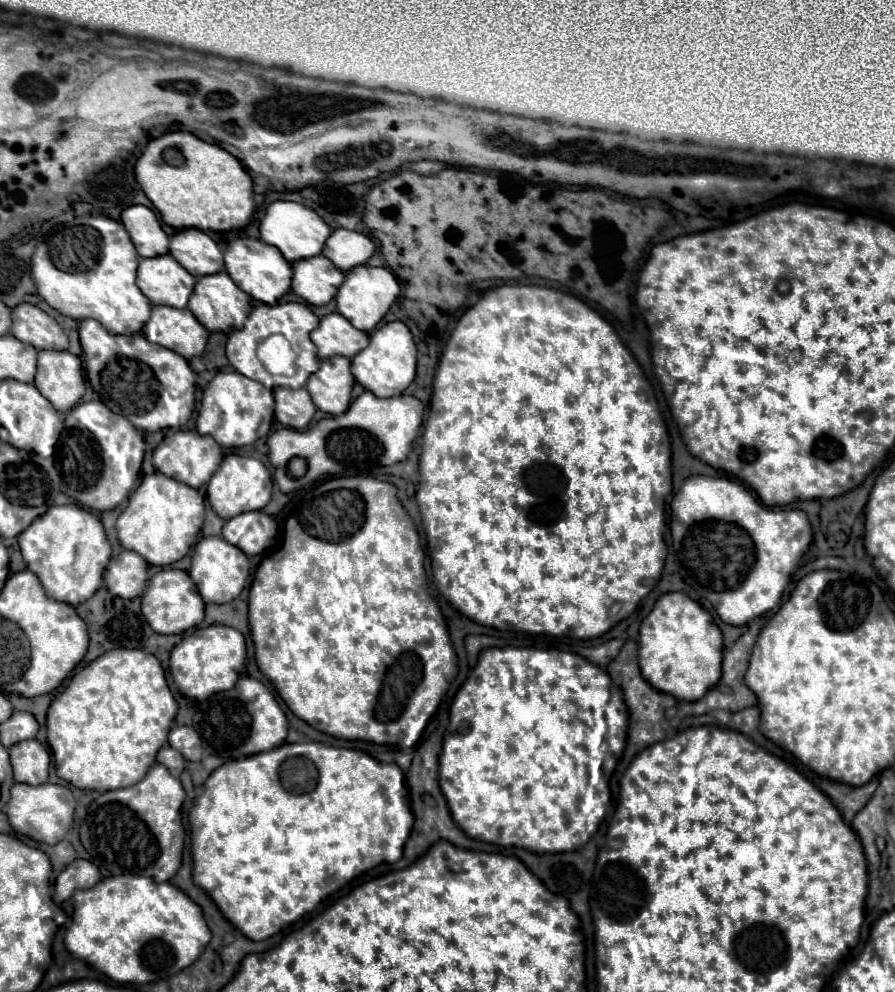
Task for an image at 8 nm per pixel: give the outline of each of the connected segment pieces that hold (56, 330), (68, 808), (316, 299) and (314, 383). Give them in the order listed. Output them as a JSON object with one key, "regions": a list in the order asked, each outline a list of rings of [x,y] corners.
{"regions":[[[[18,304],[12,310],[12,336],[16,336],[24,344],[34,346],[36,350],[68,350],[68,336],[64,334],[60,324],[34,304]]],[[[14,784],[10,788],[10,802],[6,804],[6,816],[14,832],[24,834],[36,842],[56,844],[72,828],[74,818],[74,796],[66,786],[60,784]]],[[[322,254],[308,260],[298,260],[292,264],[292,270],[292,292],[312,306],[328,304],[344,282],[344,272],[340,272]]],[[[344,356],[322,360],[318,372],[314,372],[306,384],[316,408],[334,416],[348,410],[352,386],[354,376],[350,372],[350,360]]]]}

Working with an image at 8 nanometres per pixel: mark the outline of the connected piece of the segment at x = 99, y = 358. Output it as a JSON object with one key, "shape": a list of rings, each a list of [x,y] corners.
{"shape":[[[98,320],[80,322],[83,367],[94,392],[116,414],[128,418],[138,430],[178,430],[194,410],[194,380],[190,364],[176,352],[148,344],[142,334],[114,336]]]}

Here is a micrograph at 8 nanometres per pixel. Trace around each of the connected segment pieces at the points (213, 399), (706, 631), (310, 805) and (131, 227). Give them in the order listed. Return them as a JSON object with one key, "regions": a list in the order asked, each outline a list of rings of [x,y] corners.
{"regions":[[[[218,372],[204,388],[196,430],[198,434],[212,436],[222,448],[240,448],[254,444],[260,436],[266,436],[270,432],[272,418],[274,398],[270,390],[240,372]]],[[[684,592],[660,596],[640,624],[640,670],[644,680],[676,700],[700,700],[722,674],[722,634],[712,616]]],[[[298,742],[298,743],[283,743],[282,746],[278,746],[272,750],[272,752],[262,752],[262,754],[256,754],[256,756],[246,756],[246,758],[232,759],[227,761],[225,764],[222,764],[218,770],[214,770],[212,774],[210,774],[210,778],[206,780],[206,784],[204,784],[204,794],[196,800],[196,804],[194,804],[194,808],[190,810],[190,814],[188,814],[188,820],[190,820],[190,828],[194,830],[194,834],[192,834],[192,856],[194,856],[194,872],[192,872],[192,880],[194,880],[194,884],[196,886],[200,886],[202,890],[206,890],[208,892],[208,896],[216,902],[216,906],[222,910],[222,914],[238,928],[238,930],[242,930],[242,934],[246,936],[246,938],[250,938],[250,940],[266,940],[266,938],[270,938],[272,934],[276,934],[276,932],[280,932],[280,930],[284,930],[286,926],[290,926],[290,924],[294,924],[296,920],[300,920],[304,914],[308,914],[308,912],[312,912],[326,896],[330,896],[332,892],[336,892],[338,888],[342,888],[342,886],[346,886],[352,878],[356,878],[358,874],[362,874],[362,872],[366,872],[366,870],[370,870],[370,868],[374,868],[374,866],[378,866],[383,862],[386,863],[394,863],[396,860],[400,860],[403,855],[403,848],[408,840],[408,836],[410,836],[410,830],[412,830],[412,824],[414,824],[414,814],[412,814],[412,810],[410,810],[410,798],[408,798],[408,790],[406,790],[406,784],[404,784],[404,774],[402,774],[402,770],[396,766],[396,764],[382,764],[382,762],[378,762],[378,760],[374,759],[372,756],[368,756],[368,754],[350,748],[343,747],[334,747],[331,745],[327,745],[322,742]]],[[[128,206],[122,212],[122,224],[126,226],[136,252],[142,258],[154,258],[168,254],[168,234],[162,230],[156,214],[146,206]]]]}

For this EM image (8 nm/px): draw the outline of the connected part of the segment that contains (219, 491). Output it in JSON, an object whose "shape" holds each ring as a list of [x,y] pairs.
{"shape":[[[228,454],[222,460],[220,468],[212,474],[206,494],[208,494],[208,502],[210,502],[212,510],[220,518],[228,520],[242,512],[262,510],[268,504],[270,494],[272,494],[272,476],[260,460],[248,458],[248,456],[238,456],[238,454]]]}

